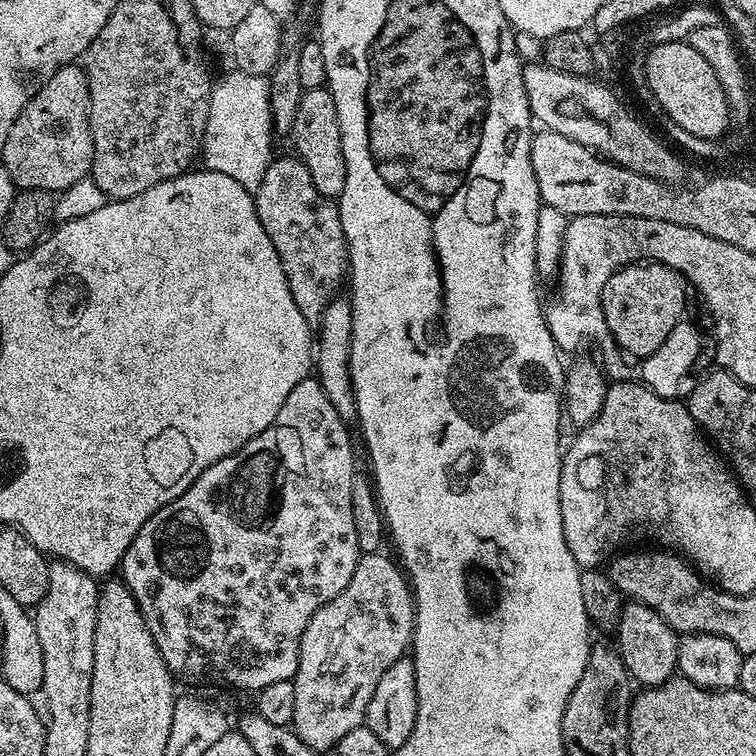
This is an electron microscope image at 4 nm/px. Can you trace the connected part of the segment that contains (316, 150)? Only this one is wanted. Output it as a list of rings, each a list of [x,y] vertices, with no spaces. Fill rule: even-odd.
[[[327,87],[306,88],[300,95],[298,114],[290,129],[290,137],[295,155],[310,172],[314,186],[324,196],[339,198],[346,186],[346,162],[342,154],[342,130],[338,122],[338,110],[334,106],[334,98]]]

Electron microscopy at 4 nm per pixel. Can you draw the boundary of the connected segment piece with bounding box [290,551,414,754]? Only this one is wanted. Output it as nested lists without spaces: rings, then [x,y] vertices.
[[[379,551],[361,555],[346,590],[338,594],[338,598],[330,598],[330,602],[321,606],[302,634],[298,670],[291,679],[294,686],[294,718],[290,727],[317,754],[324,754],[327,748],[328,751],[335,749],[344,735],[364,723],[366,706],[370,706],[370,698],[374,698],[378,678],[382,678],[394,662],[402,659],[412,642],[414,601],[410,586],[397,563],[382,555]]]

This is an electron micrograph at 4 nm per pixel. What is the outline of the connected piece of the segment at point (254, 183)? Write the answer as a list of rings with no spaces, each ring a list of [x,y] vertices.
[[[229,70],[221,80],[213,83],[202,149],[203,167],[207,171],[226,174],[226,178],[234,178],[238,186],[253,194],[258,186],[262,186],[262,178],[274,159],[274,129],[270,110],[272,94],[268,81],[268,76]]]

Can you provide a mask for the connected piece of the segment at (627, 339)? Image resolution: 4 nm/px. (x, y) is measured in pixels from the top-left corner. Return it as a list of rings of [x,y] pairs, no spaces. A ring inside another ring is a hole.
[[[656,261],[628,264],[616,279],[611,279],[602,298],[608,324],[618,339],[618,348],[633,356],[649,356],[683,319],[687,305],[686,286],[680,274]]]

